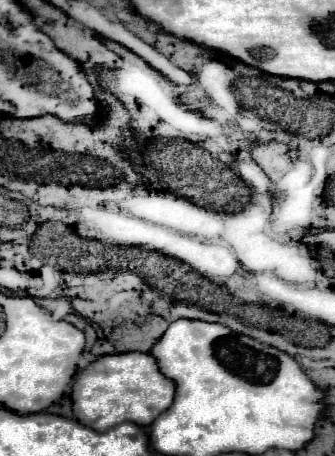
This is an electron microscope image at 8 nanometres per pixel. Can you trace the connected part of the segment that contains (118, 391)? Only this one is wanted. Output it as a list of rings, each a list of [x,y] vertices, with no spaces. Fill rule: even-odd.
[[[144,352],[110,354],[90,362],[74,380],[70,390],[72,412],[76,420],[96,432],[104,432],[120,422],[150,426],[174,400],[174,382],[164,378],[156,360]]]

